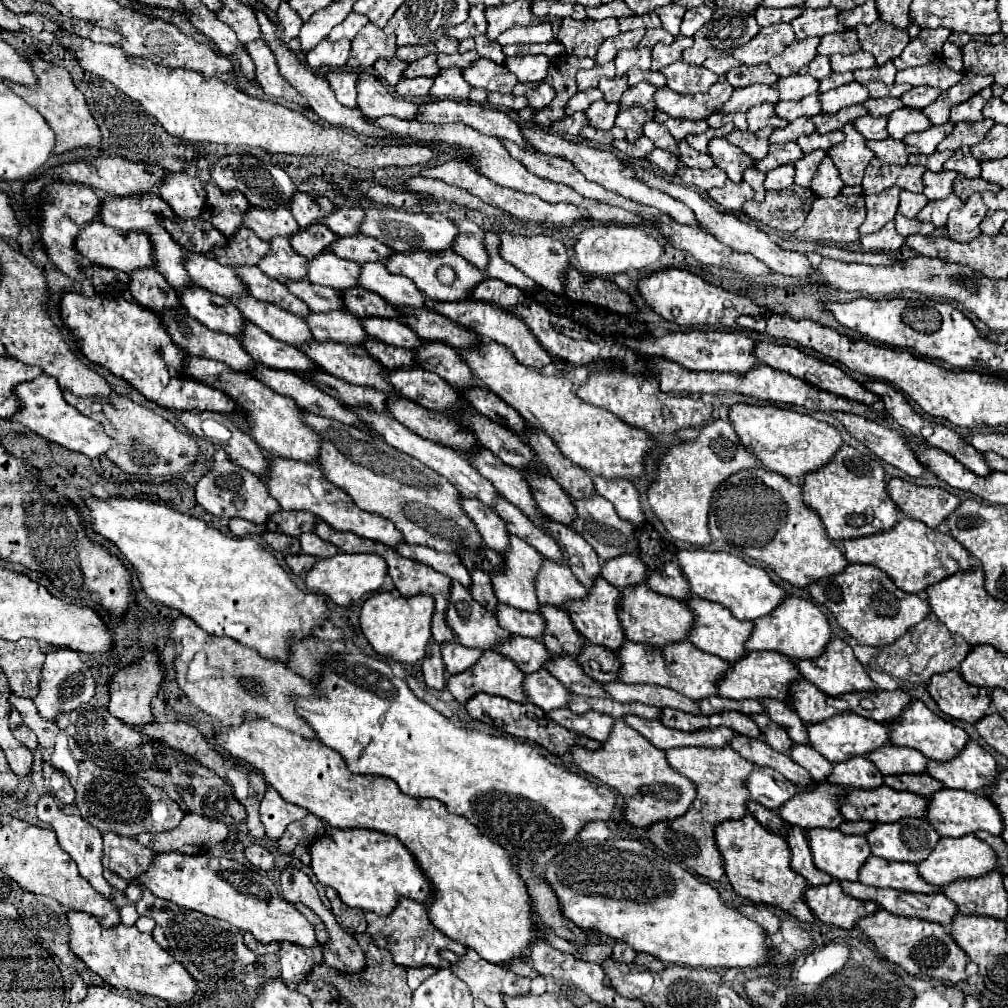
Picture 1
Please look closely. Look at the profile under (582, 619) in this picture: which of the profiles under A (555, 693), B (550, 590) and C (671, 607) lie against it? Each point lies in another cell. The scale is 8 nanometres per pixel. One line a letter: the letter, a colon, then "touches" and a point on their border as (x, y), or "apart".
A: apart
B: touches (576, 600)
C: touches (619, 616)

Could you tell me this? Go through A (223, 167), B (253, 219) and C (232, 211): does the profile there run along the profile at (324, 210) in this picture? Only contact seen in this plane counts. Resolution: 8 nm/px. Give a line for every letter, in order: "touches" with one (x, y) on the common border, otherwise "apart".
A: touches (292, 199)
B: touches (295, 218)
C: apart

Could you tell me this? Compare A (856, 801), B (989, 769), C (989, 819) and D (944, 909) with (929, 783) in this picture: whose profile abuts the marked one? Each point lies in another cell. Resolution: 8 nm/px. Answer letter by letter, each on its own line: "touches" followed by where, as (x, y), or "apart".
A: touches (906, 791)
B: touches (937, 779)
C: touches (936, 792)
D: apart

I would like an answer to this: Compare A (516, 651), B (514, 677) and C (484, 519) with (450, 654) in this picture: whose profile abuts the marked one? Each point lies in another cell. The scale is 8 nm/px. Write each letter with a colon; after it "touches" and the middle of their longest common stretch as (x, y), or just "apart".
A: apart
B: touches (468, 668)
C: apart

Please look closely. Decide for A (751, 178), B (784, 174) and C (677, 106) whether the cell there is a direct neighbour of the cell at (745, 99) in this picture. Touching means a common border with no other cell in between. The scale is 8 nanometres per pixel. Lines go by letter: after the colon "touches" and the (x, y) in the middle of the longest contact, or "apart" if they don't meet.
A: apart
B: apart
C: touches (725, 101)

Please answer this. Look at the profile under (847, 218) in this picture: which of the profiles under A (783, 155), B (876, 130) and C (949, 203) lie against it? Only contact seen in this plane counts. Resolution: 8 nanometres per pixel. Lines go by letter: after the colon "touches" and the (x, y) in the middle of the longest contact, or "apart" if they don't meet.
A: apart
B: apart
C: apart

